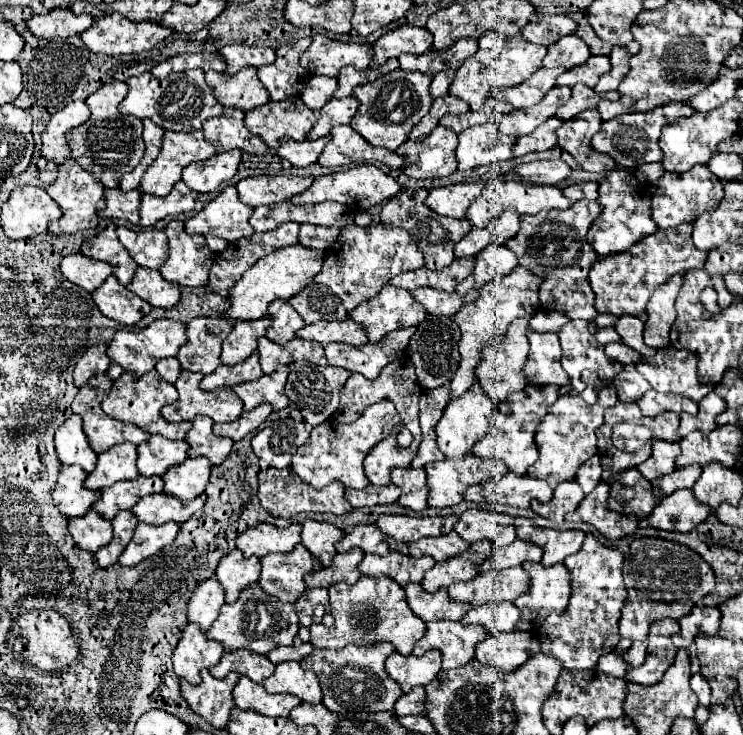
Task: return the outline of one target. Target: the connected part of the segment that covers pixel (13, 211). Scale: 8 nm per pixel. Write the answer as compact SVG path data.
M20 186L2 204L2 228L10 240L22 240L46 232L50 220L62 216L60 206L40 186Z

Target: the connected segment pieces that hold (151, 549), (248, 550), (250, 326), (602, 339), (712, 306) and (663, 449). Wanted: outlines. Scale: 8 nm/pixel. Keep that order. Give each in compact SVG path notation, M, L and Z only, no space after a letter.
M166 522L162 526L150 526L150 524L138 524L134 538L130 540L128 548L120 556L122 566L136 566L142 560L156 554L160 548L174 542L178 534L176 522Z
M256 524L236 538L236 548L242 550L246 558L262 558L272 552L290 552L296 544L300 544L300 524Z
M264 316L260 320L240 320L234 324L232 332L228 334L228 338L222 344L222 364L234 366L242 360L246 360L254 350L256 350L256 342L260 336L266 334L266 328L272 324L270 316Z
M600 328L600 330L596 330L596 334L594 334L594 338L600 342L600 344L610 344L610 342L620 342L622 338L620 338L620 334L614 330L614 328Z
M711 286L706 287L700 296L700 300L702 300L702 303L704 304L705 308L709 312L712 312L712 314L720 312L720 308L717 304L717 297L717 292Z
M658 440L652 446L652 456L646 462L642 462L638 466L638 470L642 472L642 476L646 480L652 482L652 480L660 478L662 474L670 474L676 468L674 460L676 460L678 454L680 454L680 444L678 442Z

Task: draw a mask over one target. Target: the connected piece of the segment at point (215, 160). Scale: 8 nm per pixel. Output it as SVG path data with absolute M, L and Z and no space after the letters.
M234 148L232 152L214 154L208 160L192 162L182 172L182 182L194 192L214 192L222 182L230 180L240 164L242 152Z

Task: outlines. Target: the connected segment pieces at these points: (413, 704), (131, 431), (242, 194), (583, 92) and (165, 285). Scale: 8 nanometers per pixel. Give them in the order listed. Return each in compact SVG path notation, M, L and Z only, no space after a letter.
M412 688L412 692L402 694L402 696L396 700L394 712L396 712L396 716L424 714L424 702L426 702L426 692L424 692L424 688Z
M108 374L92 376L92 380L90 380L84 388L80 388L80 392L76 394L76 398L74 398L74 402L72 402L72 412L78 414L78 416L82 416L82 420L84 420L84 432L86 432L88 442L90 442L90 446L92 446L92 450L94 450L96 454L102 454L102 452L106 452L108 448L118 446L118 444L124 444L124 442L132 442L132 444L138 446L140 442L144 442L144 440L150 438L150 434L144 432L142 428L136 428L134 424L128 424L128 422L112 420L112 418L108 418L106 412L100 408L100 404L102 404L102 400L104 400L106 392L112 390L112 384L114 384L114 382L112 382L112 378L110 378Z
M252 176L244 178L236 184L238 198L256 208L256 206L268 206L276 202L290 200L292 196L304 192L314 182L312 176Z
M576 84L576 86L572 88L572 98L570 98L570 100L568 100L568 102L556 112L556 116L568 120L568 118L572 118L572 116L576 116L576 114L580 114L580 112L584 112L584 110L588 110L588 108L598 106L598 102L600 102L602 98L616 100L618 96L620 96L618 90L598 94L596 90L592 90L592 88L584 86L584 84Z
M136 268L134 280L128 284L128 290L158 308L172 308L180 302L182 296L182 288L178 284L164 280L158 270L150 268Z

